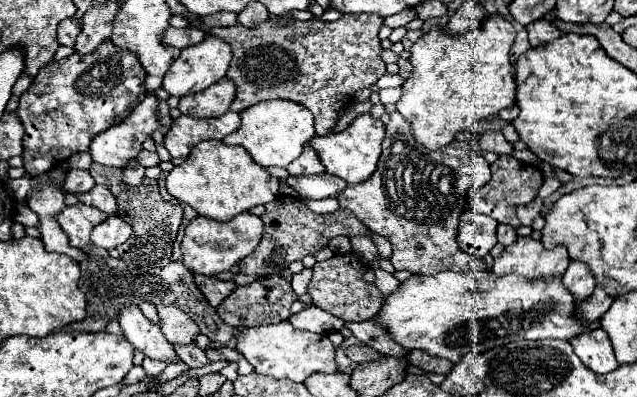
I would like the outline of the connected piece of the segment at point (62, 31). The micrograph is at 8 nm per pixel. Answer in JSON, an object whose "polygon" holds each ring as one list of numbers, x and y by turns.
{"polygon":[[61,20,61,24,59,24,59,28,57,28,57,42,61,44,61,46,69,46,69,48,73,48,73,44,75,44,75,38,77,38,77,34,81,32,81,24,77,22,77,20]]}

